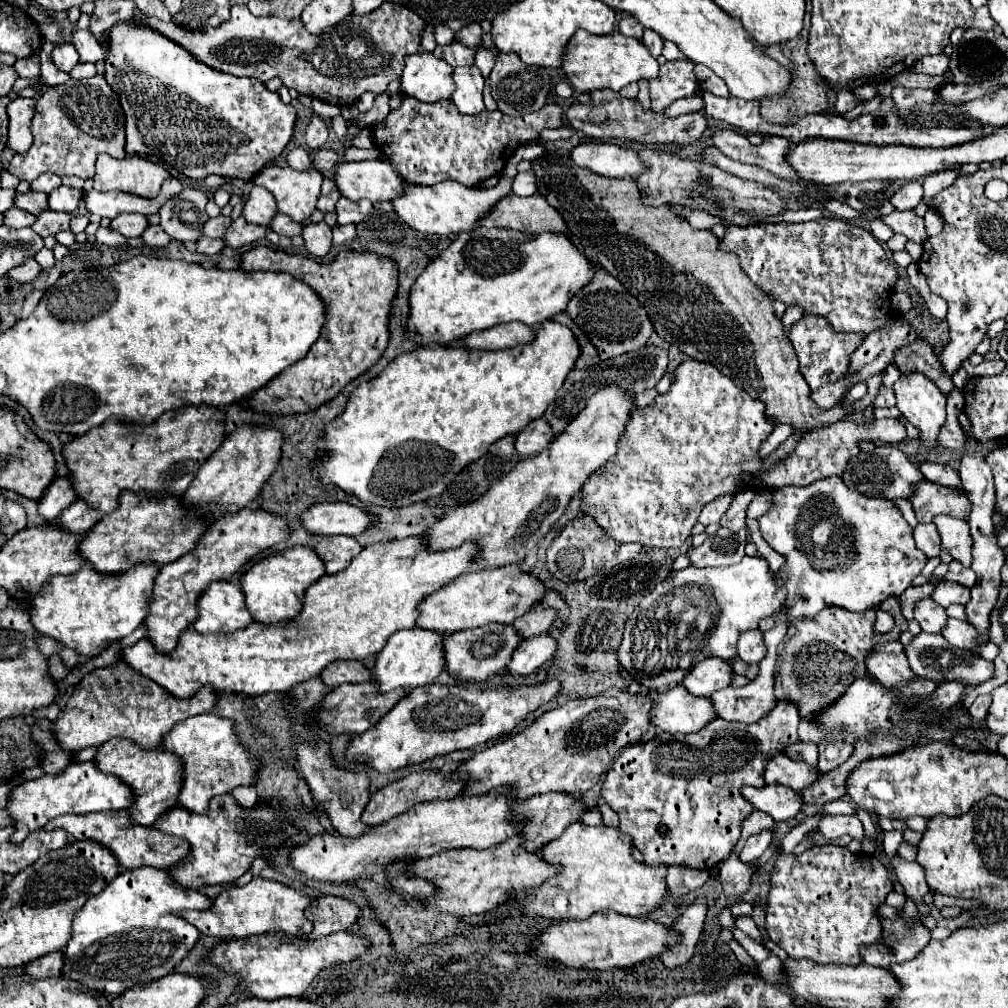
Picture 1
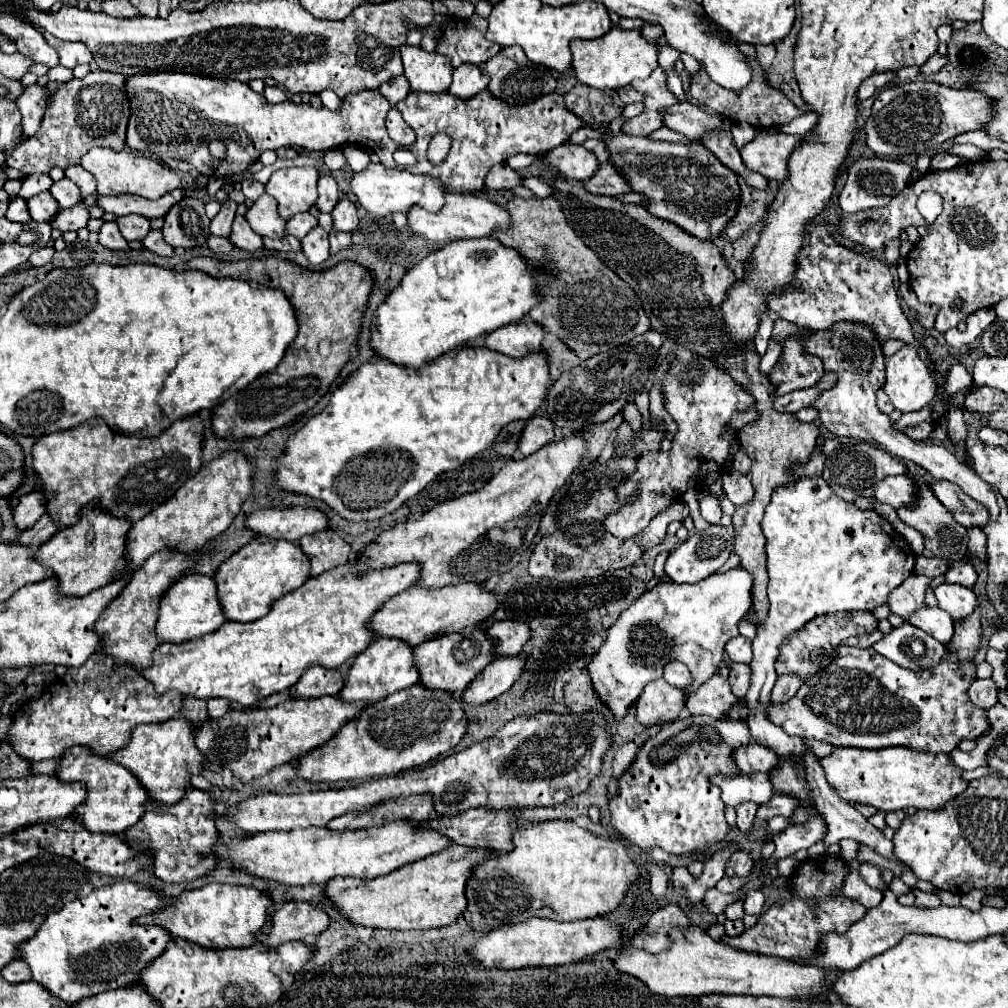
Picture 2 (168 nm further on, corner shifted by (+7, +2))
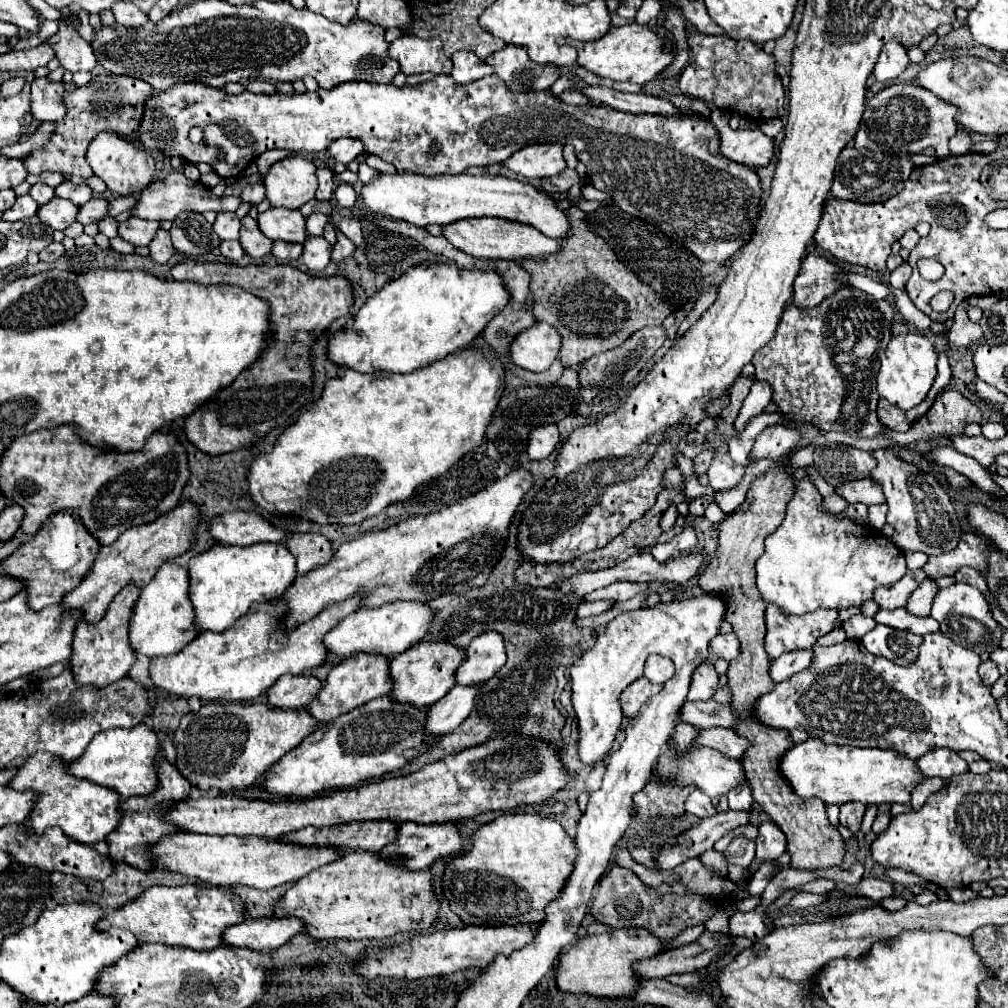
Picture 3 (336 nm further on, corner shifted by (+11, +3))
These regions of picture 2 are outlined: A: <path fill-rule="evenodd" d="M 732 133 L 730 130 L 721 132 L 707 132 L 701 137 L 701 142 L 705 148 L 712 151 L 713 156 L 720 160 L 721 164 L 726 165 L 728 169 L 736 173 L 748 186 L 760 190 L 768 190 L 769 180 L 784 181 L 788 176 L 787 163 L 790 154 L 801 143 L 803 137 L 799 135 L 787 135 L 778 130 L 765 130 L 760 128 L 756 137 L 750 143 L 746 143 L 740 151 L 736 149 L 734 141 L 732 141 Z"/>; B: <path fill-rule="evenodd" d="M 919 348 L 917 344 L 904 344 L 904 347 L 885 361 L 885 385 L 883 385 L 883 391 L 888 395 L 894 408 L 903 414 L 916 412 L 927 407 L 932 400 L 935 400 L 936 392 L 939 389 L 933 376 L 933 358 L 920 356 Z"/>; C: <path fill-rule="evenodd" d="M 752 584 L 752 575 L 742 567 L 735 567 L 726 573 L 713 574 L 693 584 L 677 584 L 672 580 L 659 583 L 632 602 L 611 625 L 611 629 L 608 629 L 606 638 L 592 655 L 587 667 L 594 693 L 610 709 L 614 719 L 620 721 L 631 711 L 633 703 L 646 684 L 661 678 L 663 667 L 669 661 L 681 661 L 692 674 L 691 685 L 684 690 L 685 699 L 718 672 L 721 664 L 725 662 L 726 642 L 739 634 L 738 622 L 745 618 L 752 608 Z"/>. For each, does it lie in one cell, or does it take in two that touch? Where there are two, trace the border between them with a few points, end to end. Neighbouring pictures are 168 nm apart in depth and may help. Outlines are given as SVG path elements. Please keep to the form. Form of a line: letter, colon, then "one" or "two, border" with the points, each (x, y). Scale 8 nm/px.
A: two, border (739, 151), (739, 157), (742, 162), (749, 169), (763, 174), (768, 180)
B: one
C: one

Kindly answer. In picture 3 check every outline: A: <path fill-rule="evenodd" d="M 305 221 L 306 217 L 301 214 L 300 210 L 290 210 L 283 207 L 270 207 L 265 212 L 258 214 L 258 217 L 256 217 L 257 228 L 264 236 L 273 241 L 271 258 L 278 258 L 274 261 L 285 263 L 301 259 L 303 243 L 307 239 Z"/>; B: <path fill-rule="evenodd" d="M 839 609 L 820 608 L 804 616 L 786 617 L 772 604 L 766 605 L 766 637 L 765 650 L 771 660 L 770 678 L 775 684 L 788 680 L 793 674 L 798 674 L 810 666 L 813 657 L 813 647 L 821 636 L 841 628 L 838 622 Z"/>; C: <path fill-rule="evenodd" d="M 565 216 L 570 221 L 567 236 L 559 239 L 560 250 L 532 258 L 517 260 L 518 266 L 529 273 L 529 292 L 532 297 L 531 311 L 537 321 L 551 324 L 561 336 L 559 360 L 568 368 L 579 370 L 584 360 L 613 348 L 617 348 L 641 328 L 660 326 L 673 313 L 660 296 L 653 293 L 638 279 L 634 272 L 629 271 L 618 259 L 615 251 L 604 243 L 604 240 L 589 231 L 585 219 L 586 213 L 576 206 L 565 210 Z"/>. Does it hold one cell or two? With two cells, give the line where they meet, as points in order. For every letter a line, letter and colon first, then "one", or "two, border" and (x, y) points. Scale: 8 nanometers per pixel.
A: two, border (273, 241), (281, 239), (302, 244)
B: two, border (812, 649), (785, 651), (778, 658), (771, 661)
C: one

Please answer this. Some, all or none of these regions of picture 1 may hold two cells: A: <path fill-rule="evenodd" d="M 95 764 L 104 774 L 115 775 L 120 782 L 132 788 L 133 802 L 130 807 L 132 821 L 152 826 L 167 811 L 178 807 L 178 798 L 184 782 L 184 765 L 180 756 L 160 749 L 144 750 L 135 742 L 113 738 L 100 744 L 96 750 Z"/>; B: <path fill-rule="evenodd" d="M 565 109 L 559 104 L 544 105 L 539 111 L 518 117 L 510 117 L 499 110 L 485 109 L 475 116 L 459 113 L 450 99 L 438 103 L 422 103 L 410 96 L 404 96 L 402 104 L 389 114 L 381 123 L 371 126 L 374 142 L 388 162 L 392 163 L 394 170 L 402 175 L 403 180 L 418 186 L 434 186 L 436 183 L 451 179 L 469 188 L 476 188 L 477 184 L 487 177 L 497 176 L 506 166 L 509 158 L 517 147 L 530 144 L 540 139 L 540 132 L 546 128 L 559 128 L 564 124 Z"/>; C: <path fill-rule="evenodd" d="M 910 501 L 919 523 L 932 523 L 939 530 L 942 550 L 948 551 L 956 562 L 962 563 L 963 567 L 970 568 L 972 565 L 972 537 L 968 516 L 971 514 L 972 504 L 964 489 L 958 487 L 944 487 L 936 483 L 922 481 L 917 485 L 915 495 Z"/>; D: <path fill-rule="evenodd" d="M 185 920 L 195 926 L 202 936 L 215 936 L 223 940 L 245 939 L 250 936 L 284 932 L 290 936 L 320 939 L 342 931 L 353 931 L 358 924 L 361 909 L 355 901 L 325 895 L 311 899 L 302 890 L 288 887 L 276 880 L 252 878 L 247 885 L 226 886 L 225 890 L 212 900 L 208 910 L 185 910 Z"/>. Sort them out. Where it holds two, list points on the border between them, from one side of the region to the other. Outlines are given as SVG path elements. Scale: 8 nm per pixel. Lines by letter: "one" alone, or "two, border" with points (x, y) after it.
A: one
B: one
C: two, border (967, 520), (949, 515), (938, 515), (933, 521)
D: two, border (312, 899), (305, 912), (311, 923), (308, 937)

